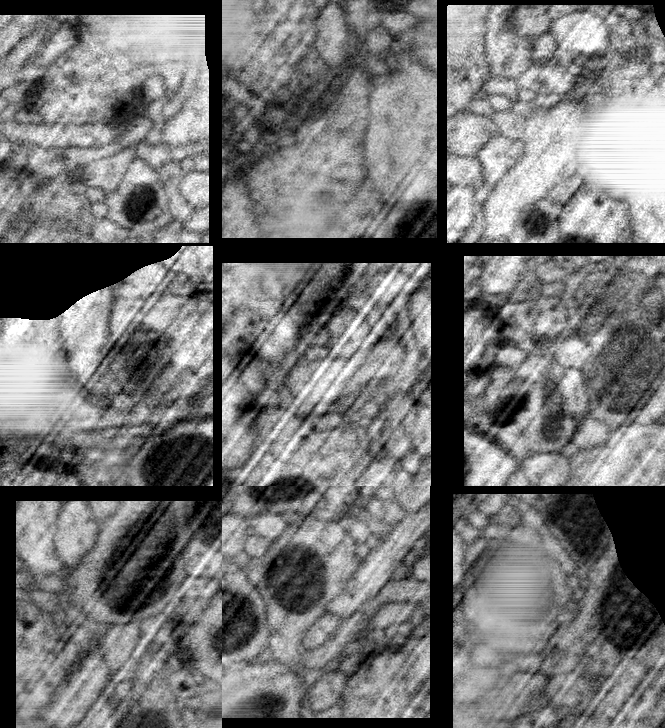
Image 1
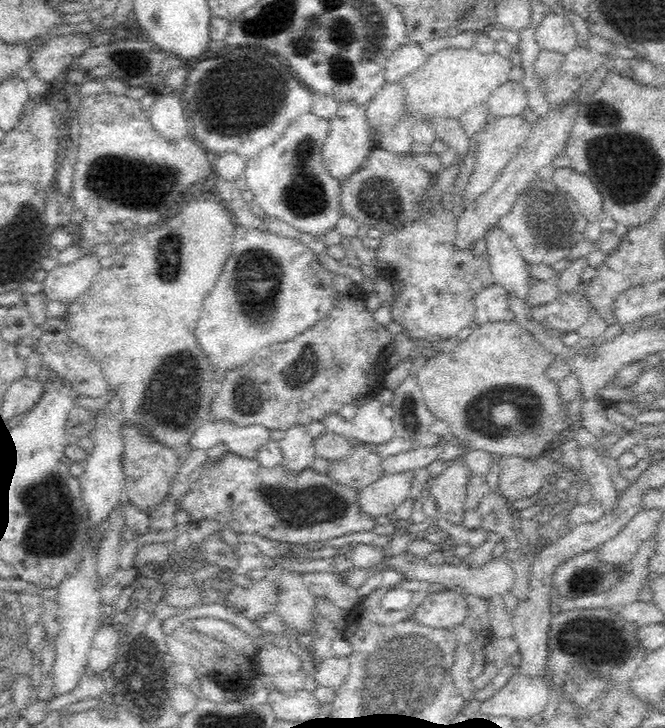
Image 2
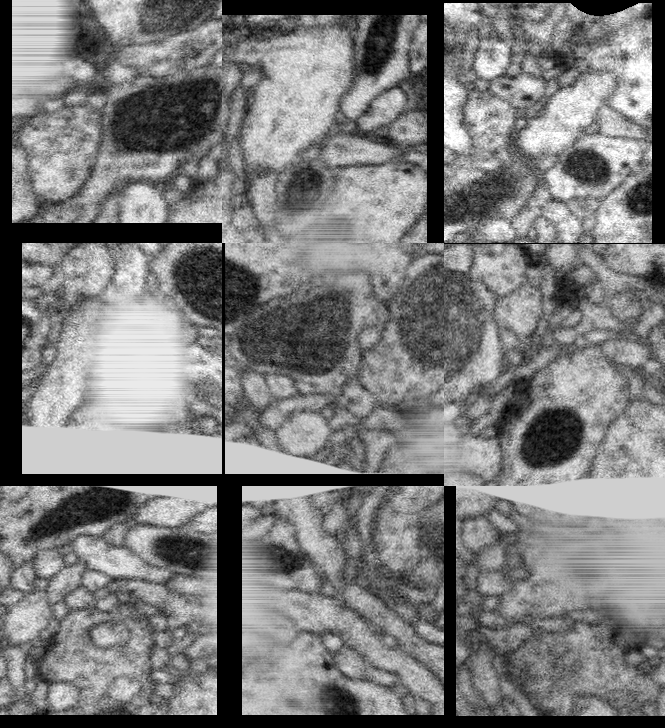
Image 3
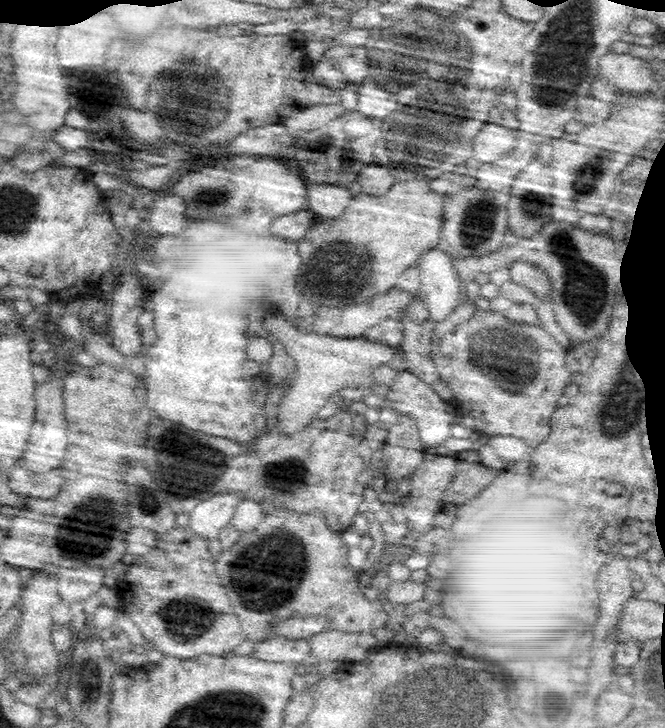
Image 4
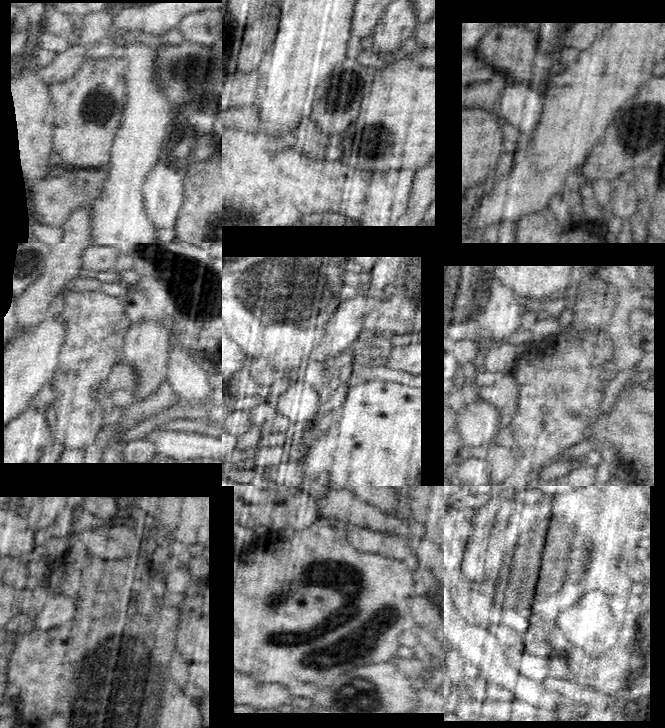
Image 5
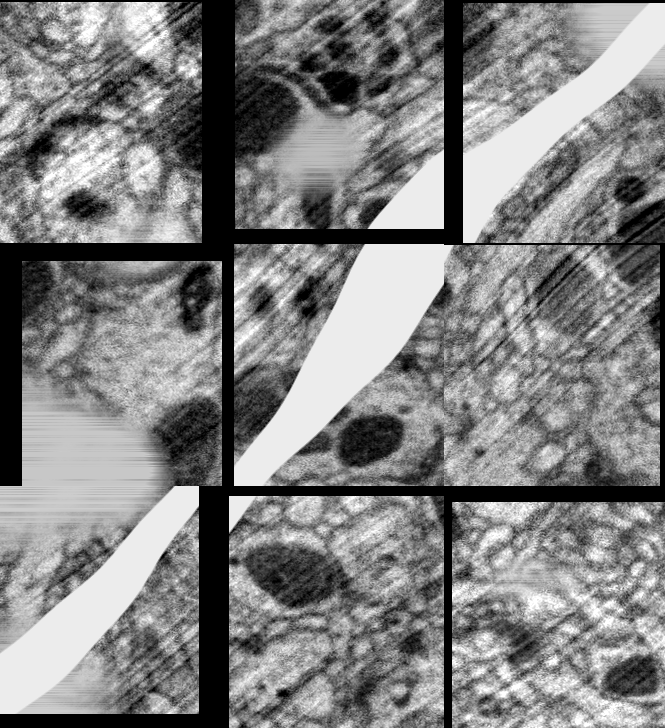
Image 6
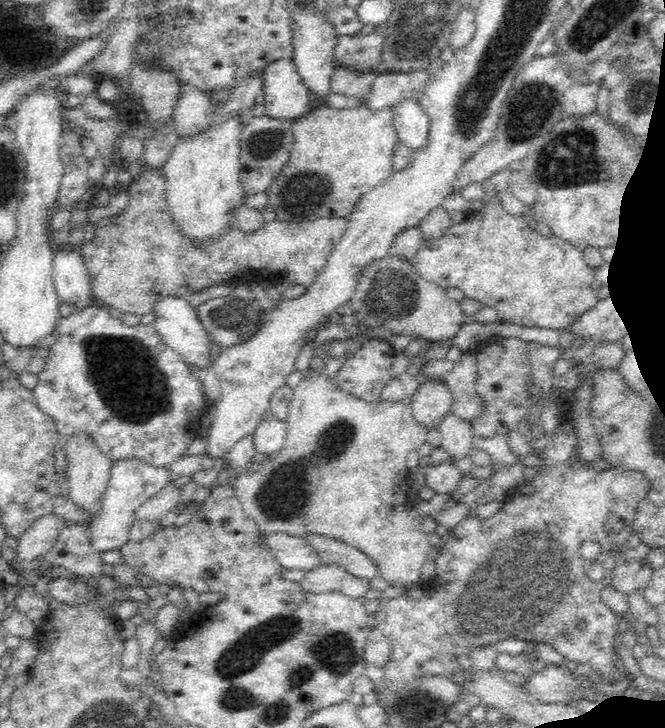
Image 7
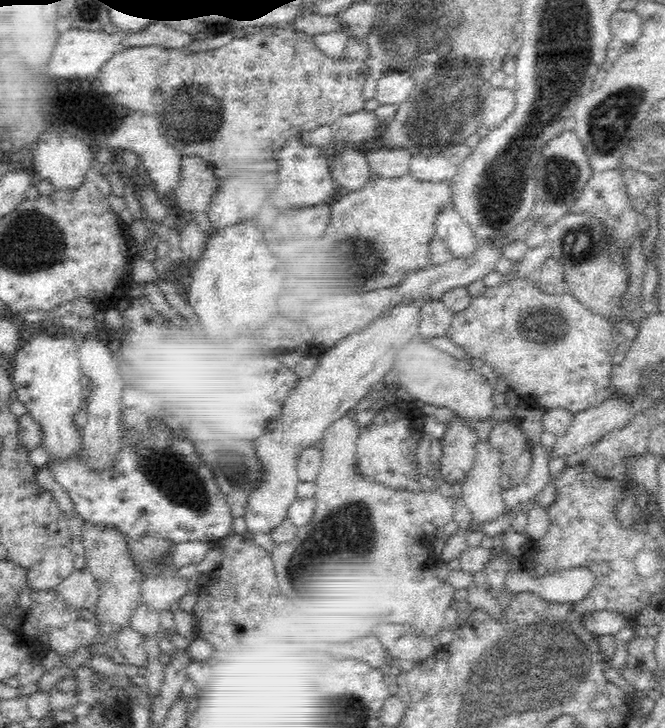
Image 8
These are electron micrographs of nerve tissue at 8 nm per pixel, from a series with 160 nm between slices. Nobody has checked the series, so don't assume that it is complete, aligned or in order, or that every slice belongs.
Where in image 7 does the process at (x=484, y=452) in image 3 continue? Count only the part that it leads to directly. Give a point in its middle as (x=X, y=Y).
(x=462, y=380)

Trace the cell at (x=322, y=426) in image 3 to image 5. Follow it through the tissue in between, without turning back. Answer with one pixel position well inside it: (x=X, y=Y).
(x=300, y=403)

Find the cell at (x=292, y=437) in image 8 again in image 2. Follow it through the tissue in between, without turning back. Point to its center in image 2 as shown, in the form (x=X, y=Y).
(x=299, y=452)

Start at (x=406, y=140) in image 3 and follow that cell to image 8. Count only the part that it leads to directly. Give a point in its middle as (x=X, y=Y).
(x=395, y=163)

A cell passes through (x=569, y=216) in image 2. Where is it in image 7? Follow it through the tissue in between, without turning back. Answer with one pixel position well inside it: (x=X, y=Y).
(x=534, y=279)

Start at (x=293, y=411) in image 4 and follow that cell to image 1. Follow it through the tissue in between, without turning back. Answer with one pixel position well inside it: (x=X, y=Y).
(x=323, y=381)

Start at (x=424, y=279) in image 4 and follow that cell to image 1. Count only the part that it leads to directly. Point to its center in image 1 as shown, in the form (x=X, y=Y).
(x=426, y=316)

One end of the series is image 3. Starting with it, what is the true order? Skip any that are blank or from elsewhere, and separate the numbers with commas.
3, 5, 7, 8, 4, 1, 6, 2

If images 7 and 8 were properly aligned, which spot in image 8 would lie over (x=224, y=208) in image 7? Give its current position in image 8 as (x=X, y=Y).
(x=254, y=285)

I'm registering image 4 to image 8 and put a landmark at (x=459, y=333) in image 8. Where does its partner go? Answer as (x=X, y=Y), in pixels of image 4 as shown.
(x=420, y=359)

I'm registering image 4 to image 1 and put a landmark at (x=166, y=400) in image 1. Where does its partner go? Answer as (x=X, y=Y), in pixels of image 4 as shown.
(x=208, y=130)

